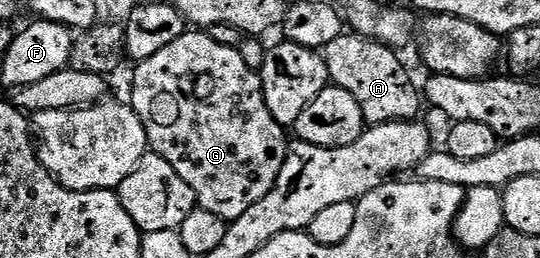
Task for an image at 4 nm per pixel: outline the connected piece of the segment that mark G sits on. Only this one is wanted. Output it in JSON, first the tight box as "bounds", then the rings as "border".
{"bounds":[133,32,288,224],"border":[[[187,32],[182,34],[176,40],[172,40],[172,44],[168,44],[168,48],[160,48],[160,52],[156,52],[156,56],[152,56],[147,62],[137,63],[138,75],[134,78],[135,100],[133,99],[133,101],[135,103],[143,102],[146,106],[155,106],[158,109],[158,122],[152,122],[152,120],[146,122],[146,137],[149,149],[160,155],[164,160],[168,160],[168,164],[172,164],[172,168],[176,168],[176,172],[182,177],[184,184],[188,184],[188,188],[192,188],[197,205],[201,209],[216,212],[216,216],[225,218],[227,223],[233,224],[244,215],[244,212],[248,211],[248,208],[267,196],[269,190],[276,184],[277,177],[280,176],[280,170],[285,164],[286,147],[288,145],[286,134],[288,134],[288,130],[287,127],[281,126],[275,120],[272,112],[268,112],[268,104],[264,100],[259,71],[248,68],[248,64],[244,64],[241,49],[234,47],[233,50],[232,47],[225,46],[224,43],[217,42],[216,39],[209,38],[206,34],[209,33]]]}

